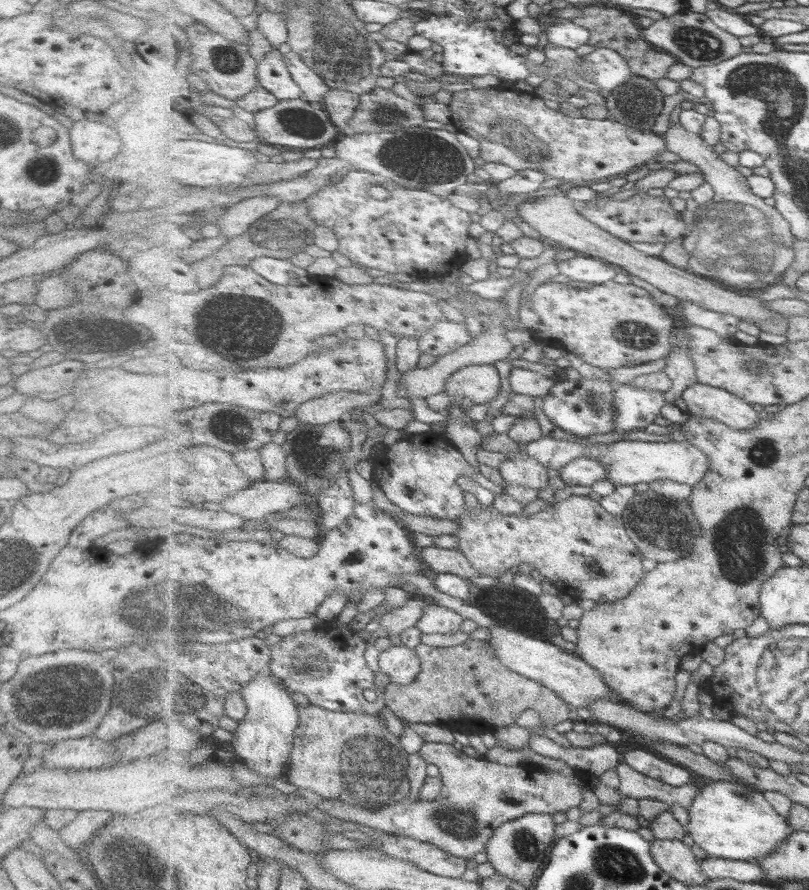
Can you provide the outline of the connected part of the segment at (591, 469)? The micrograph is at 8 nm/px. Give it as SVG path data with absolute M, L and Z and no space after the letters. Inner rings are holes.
M590 457L578 458L576 462L562 467L560 470L561 478L566 484L571 486L594 486L598 480L606 480L609 475L609 468L602 465Z

